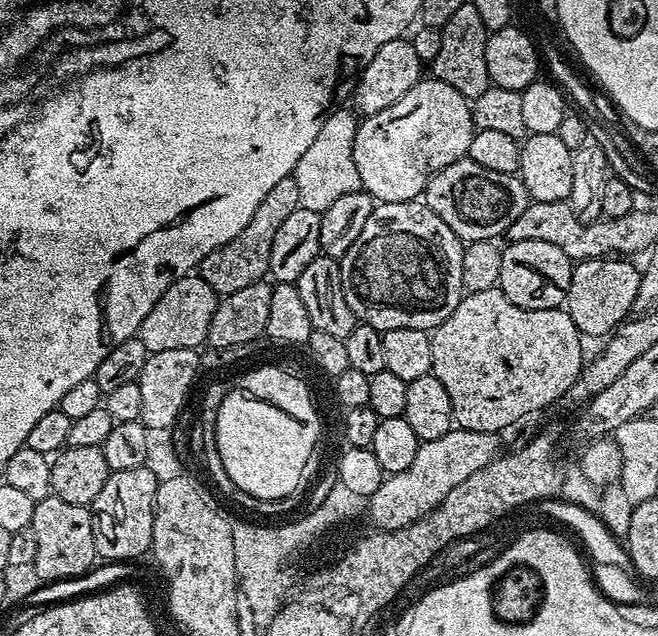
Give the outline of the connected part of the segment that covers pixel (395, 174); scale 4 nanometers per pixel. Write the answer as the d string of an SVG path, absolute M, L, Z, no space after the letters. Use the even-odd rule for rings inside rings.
M421 78L394 106L386 106L386 110L378 110L378 114L363 117L356 125L354 134L354 166L358 166L358 178L363 191L372 195L373 201L389 204L390 202L406 202L417 199L424 187L430 182L438 170L450 166L450 162L458 162L467 157L474 125L472 123L472 106L468 99L454 86L446 86L446 82L435 78Z

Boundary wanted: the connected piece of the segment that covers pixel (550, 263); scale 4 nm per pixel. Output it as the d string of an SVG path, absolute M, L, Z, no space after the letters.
M514 241L503 245L500 291L526 310L558 308L565 303L571 286L574 261L554 242Z

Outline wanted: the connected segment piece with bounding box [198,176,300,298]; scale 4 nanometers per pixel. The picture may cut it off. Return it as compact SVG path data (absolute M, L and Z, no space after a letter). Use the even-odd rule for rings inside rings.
M291 176L282 178L282 182L277 182L270 189L270 194L266 194L266 198L262 198L258 210L254 210L254 218L250 218L250 222L246 222L242 234L230 238L230 242L226 242L218 250L206 254L206 258L202 258L198 275L204 279L206 286L210 286L216 291L217 297L223 298L234 294L234 290L243 290L245 286L265 279L269 275L270 250L274 250L274 238L278 234L278 229L298 207L300 207L298 186L294 186Z

